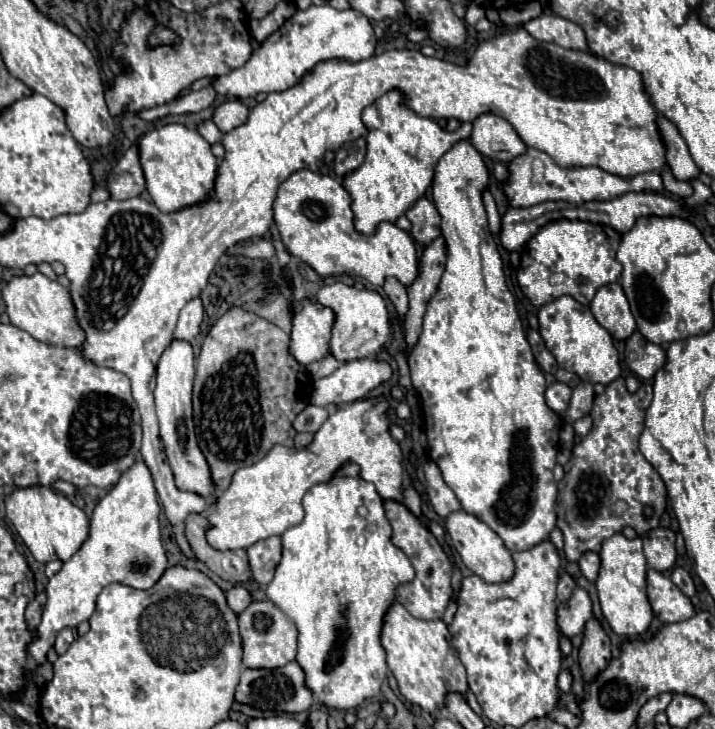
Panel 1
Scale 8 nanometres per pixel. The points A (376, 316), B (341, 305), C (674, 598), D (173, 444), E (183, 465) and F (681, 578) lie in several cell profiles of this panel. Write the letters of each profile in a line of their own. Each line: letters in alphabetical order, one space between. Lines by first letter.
A B
C
D E
F

